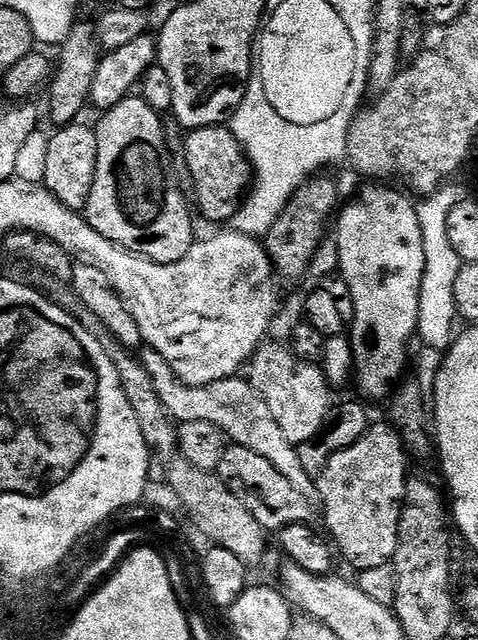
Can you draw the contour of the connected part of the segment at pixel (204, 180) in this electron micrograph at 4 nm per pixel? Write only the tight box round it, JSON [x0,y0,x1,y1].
[184,125,255,223]

